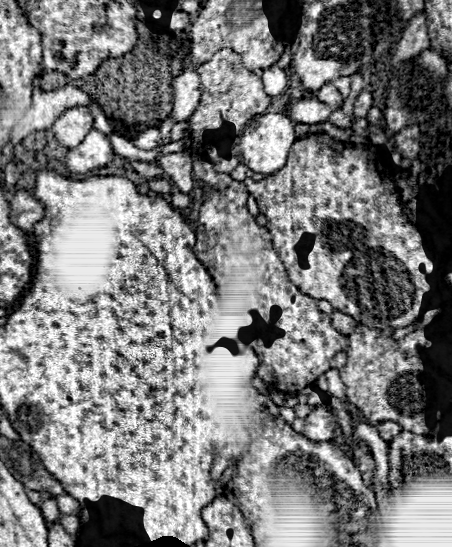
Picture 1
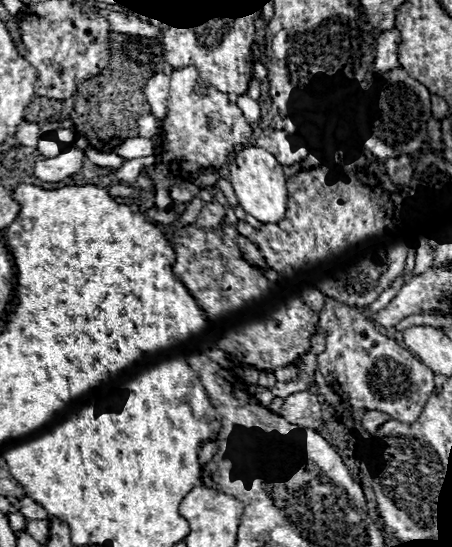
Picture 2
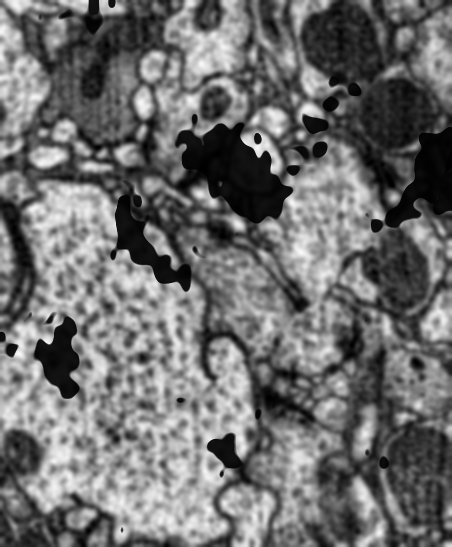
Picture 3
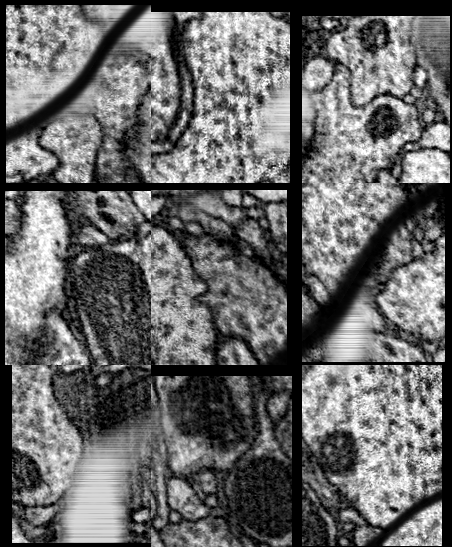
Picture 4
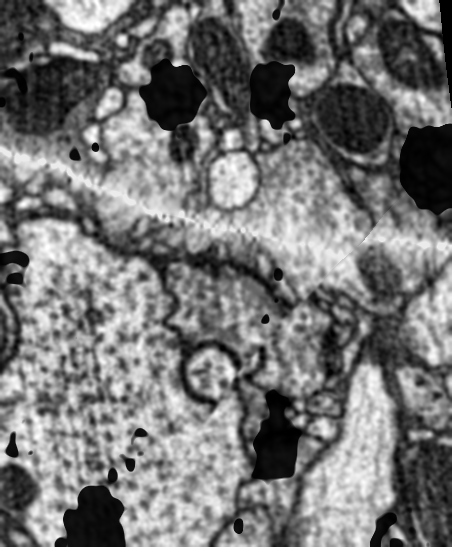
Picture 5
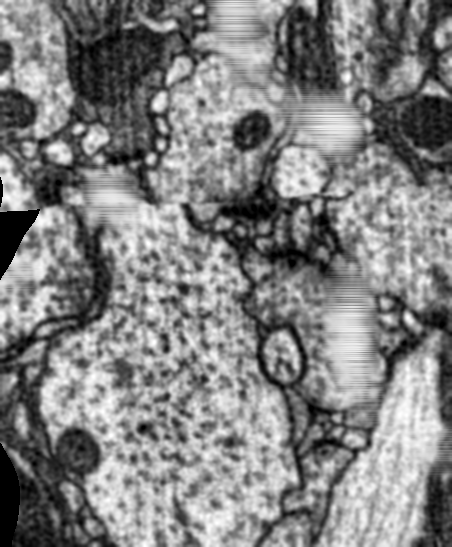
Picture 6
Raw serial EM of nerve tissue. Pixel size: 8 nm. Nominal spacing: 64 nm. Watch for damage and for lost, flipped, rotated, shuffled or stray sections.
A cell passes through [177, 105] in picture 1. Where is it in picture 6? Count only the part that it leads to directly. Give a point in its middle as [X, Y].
[182, 66]

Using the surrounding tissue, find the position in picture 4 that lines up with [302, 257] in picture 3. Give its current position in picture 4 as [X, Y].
[329, 262]

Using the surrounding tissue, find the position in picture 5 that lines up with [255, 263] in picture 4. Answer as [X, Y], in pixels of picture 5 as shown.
[231, 267]

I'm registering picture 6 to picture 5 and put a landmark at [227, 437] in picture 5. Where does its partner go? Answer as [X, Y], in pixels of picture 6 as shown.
[276, 443]

